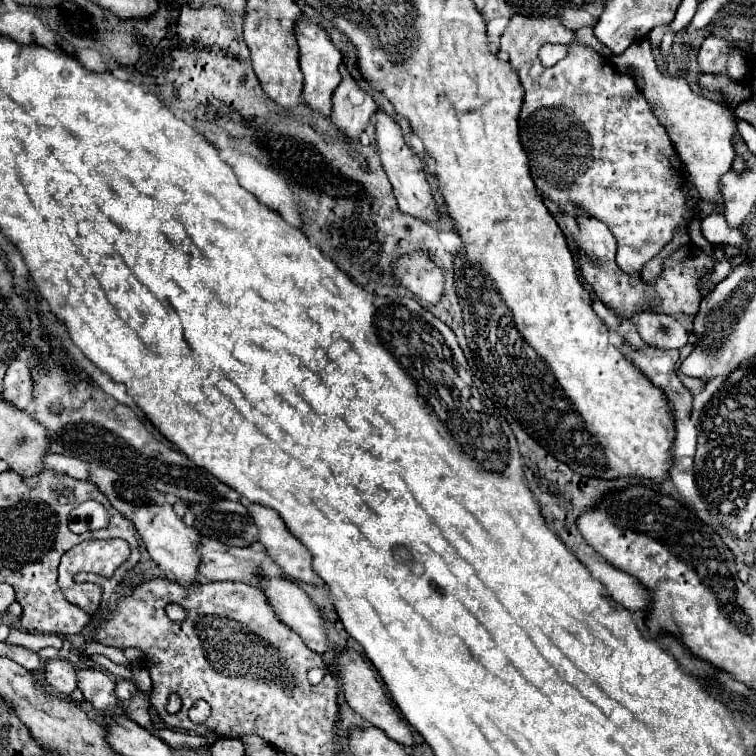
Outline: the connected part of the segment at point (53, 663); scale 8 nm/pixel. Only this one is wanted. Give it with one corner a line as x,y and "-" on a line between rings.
46,660
44,662
44,676
46,682
56,688
60,694
70,694
76,690
76,674
74,666
68,660

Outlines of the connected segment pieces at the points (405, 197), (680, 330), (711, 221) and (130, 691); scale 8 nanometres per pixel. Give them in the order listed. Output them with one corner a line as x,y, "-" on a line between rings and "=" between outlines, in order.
382,108
376,110
376,144
382,160
382,168
394,188
394,196
398,200
398,208
404,214
410,214
414,218
420,218
424,222
436,222
438,220
438,208
430,194
430,186
426,182
426,174
422,170
422,160
406,146
400,126
394,122
392,116
388,116
=
642,312
634,314
632,322
636,324
638,334
646,344
668,350
668,348
682,348
688,342
686,328
674,316
=
712,214
702,220
702,236
710,244
734,244
734,246
744,244
742,230
730,230
722,214
=
116,678
116,688
114,694
118,700
130,700
136,692
136,686
132,684
132,680
124,680
124,678

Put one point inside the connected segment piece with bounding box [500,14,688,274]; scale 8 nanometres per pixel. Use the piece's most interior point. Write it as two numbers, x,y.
594,144

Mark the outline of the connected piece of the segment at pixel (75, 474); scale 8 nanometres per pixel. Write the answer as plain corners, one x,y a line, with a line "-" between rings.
50,452
42,458
42,462
44,462
44,468
56,470
56,472
66,474
66,476
72,476
76,480
88,480
88,464
78,460
78,458

